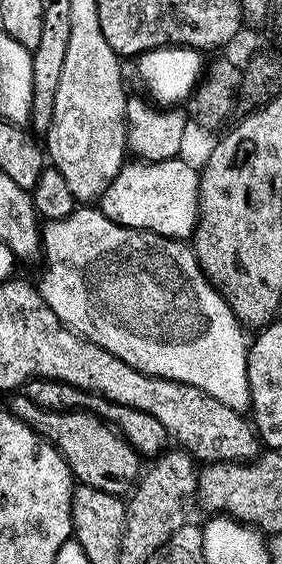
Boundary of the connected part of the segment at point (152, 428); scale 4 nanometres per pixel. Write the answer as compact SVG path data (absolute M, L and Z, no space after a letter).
M31 379L29 383L25 384L24 394L37 407L47 411L76 411L81 409L97 415L99 419L115 428L118 434L138 452L139 456L158 455L165 449L166 443L168 444L164 425L160 425L160 421L156 421L156 417L152 417L152 413L144 413L135 407L111 403L109 399L104 399L97 393L79 391L78 388L67 383L60 383L57 379Z

